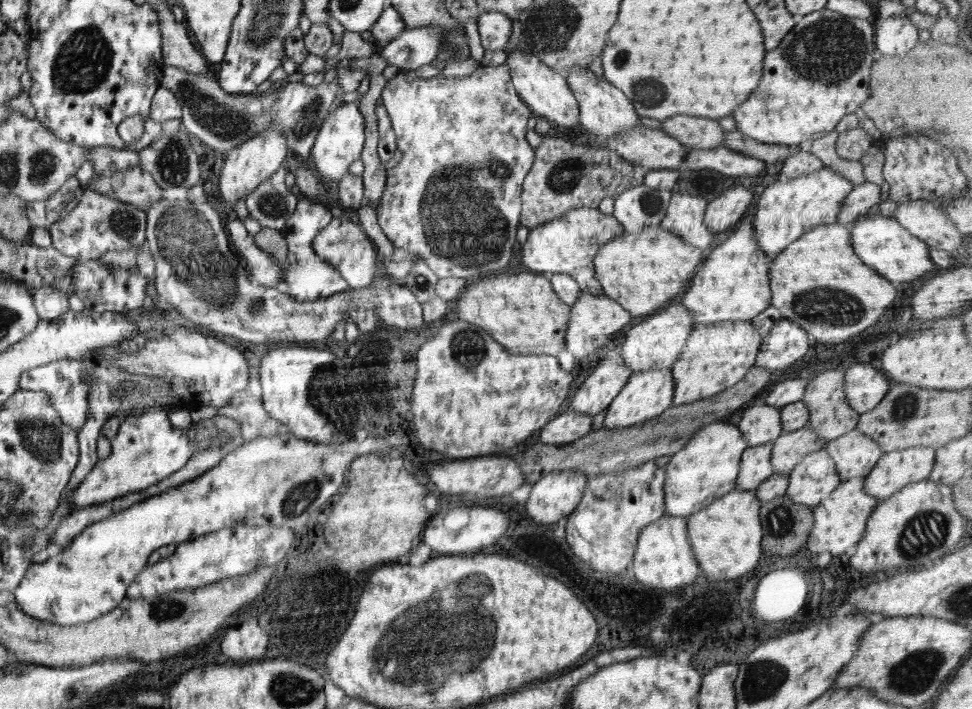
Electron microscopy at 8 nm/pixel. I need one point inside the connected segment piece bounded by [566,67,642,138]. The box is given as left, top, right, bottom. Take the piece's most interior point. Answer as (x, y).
(605, 111)

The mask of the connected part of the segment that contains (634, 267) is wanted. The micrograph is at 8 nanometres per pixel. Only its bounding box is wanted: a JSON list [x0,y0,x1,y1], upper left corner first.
[595,226,702,316]

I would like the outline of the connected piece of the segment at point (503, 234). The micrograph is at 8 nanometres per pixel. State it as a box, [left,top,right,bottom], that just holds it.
[377,64,535,281]

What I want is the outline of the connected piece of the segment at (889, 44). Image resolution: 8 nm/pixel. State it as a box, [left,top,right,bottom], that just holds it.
[873,15,919,54]

